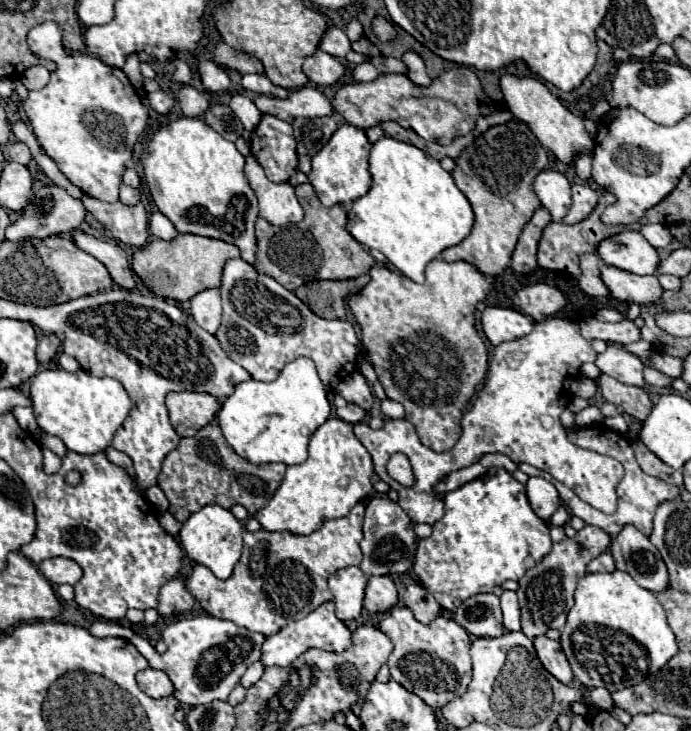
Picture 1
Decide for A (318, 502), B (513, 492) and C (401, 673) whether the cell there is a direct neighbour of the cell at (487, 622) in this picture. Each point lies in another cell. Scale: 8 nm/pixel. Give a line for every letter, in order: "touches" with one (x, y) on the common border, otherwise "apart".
A: apart
B: touches (468, 598)
C: touches (461, 625)

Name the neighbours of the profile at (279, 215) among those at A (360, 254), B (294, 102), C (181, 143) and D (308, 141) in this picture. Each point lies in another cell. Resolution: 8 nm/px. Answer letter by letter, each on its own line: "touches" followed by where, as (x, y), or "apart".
A: touches (287, 223)
B: apart
C: touches (251, 187)
D: apart

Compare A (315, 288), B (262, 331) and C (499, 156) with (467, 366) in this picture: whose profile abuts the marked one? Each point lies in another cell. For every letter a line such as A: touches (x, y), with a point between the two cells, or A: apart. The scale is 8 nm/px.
A: touches (355, 293)
B: touches (358, 335)
C: touches (468, 263)

